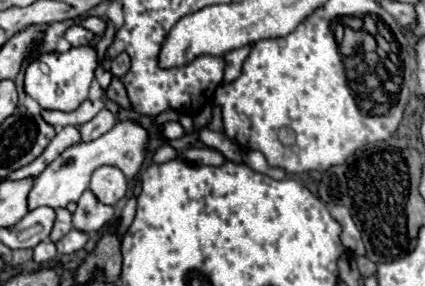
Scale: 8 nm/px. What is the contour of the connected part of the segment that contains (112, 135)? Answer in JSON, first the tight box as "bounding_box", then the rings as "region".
{"bounding_box":[28,121,148,211],"region":[[[124,121],[124,123],[116,123],[108,133],[104,133],[104,137],[98,137],[96,141],[78,143],[78,145],[68,147],[34,181],[34,185],[28,193],[28,211],[44,207],[44,205],[58,209],[58,207],[66,207],[70,201],[78,201],[80,195],[84,193],[84,189],[88,189],[90,175],[98,167],[104,167],[104,165],[114,165],[126,177],[130,177],[130,180],[136,179],[136,175],[142,167],[142,161],[146,157],[146,143],[148,143],[148,133],[138,123]]]}

